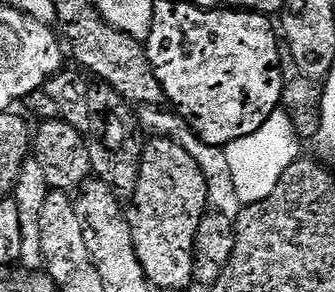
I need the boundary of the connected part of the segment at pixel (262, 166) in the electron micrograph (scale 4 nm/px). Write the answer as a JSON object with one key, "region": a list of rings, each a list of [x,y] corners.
{"region":[[[285,110],[272,113],[259,130],[225,145],[233,185],[236,186],[236,193],[242,206],[260,202],[268,198],[272,190],[276,190],[284,170],[288,170],[288,166],[292,166],[292,162],[299,159],[298,146],[300,146],[299,136],[293,128],[289,113]]]}

